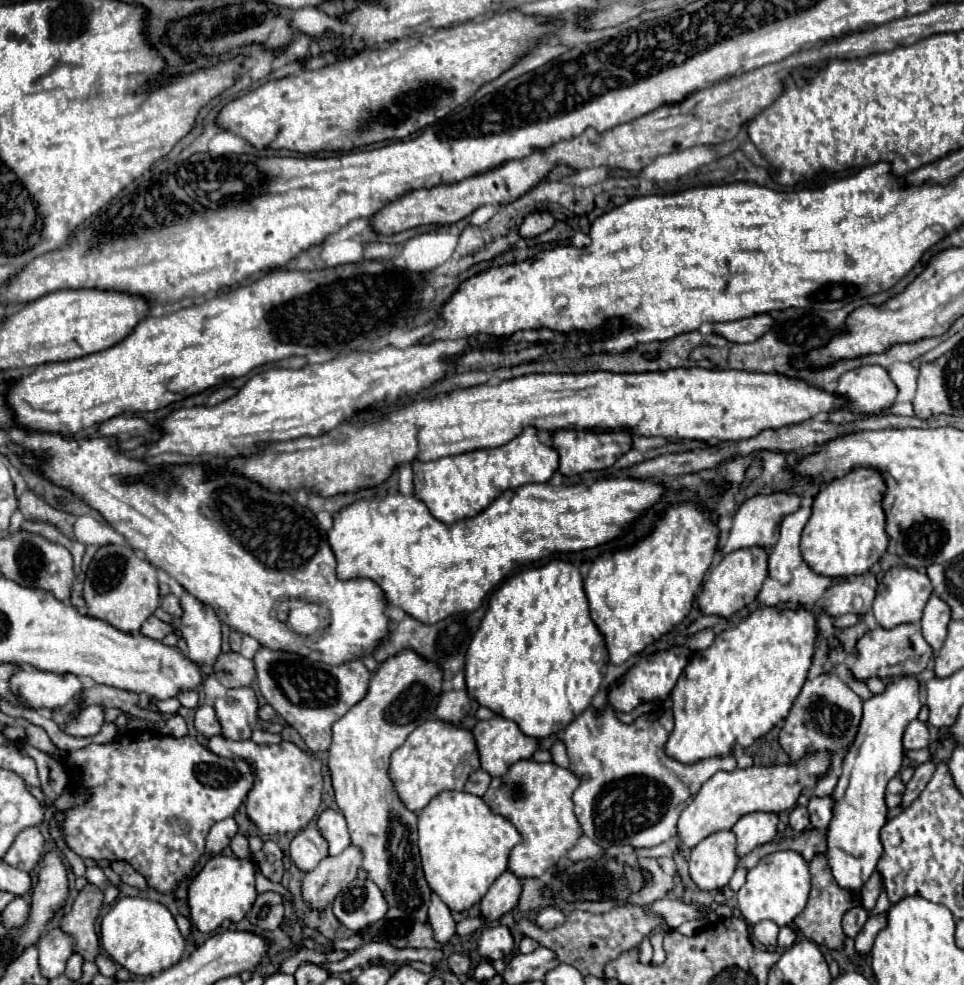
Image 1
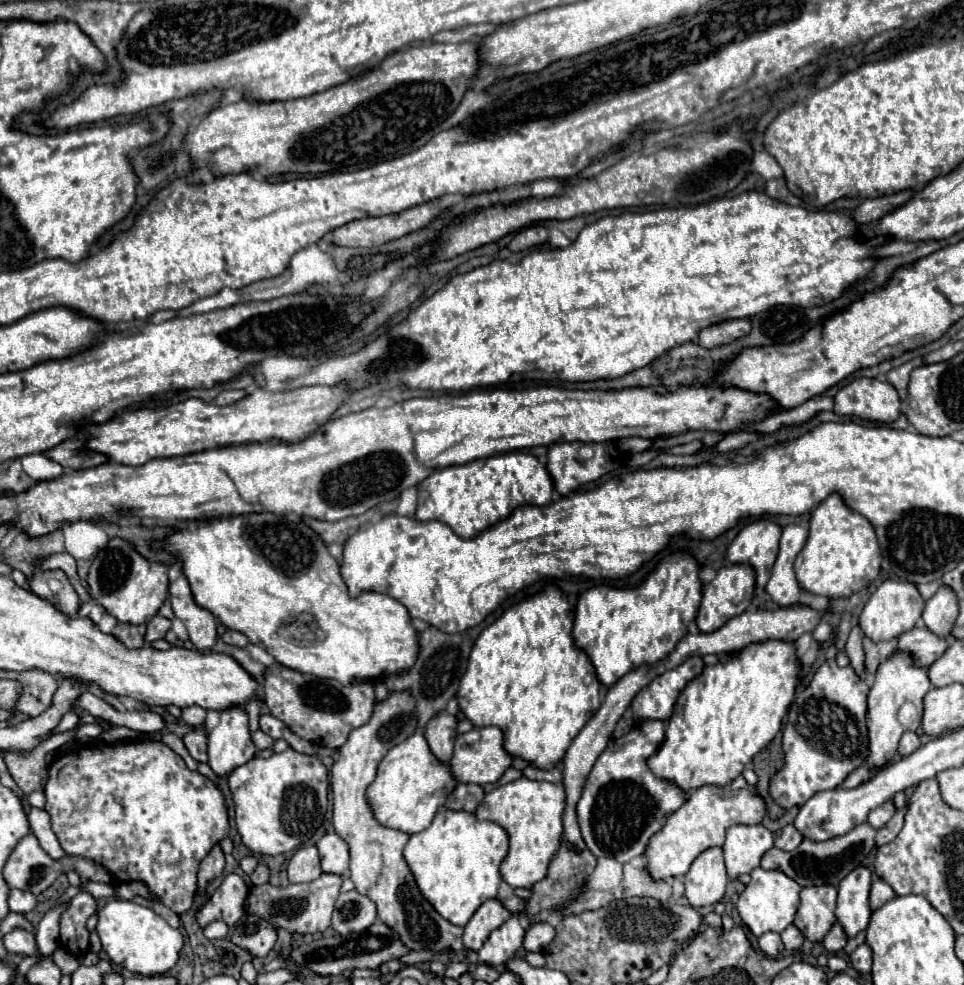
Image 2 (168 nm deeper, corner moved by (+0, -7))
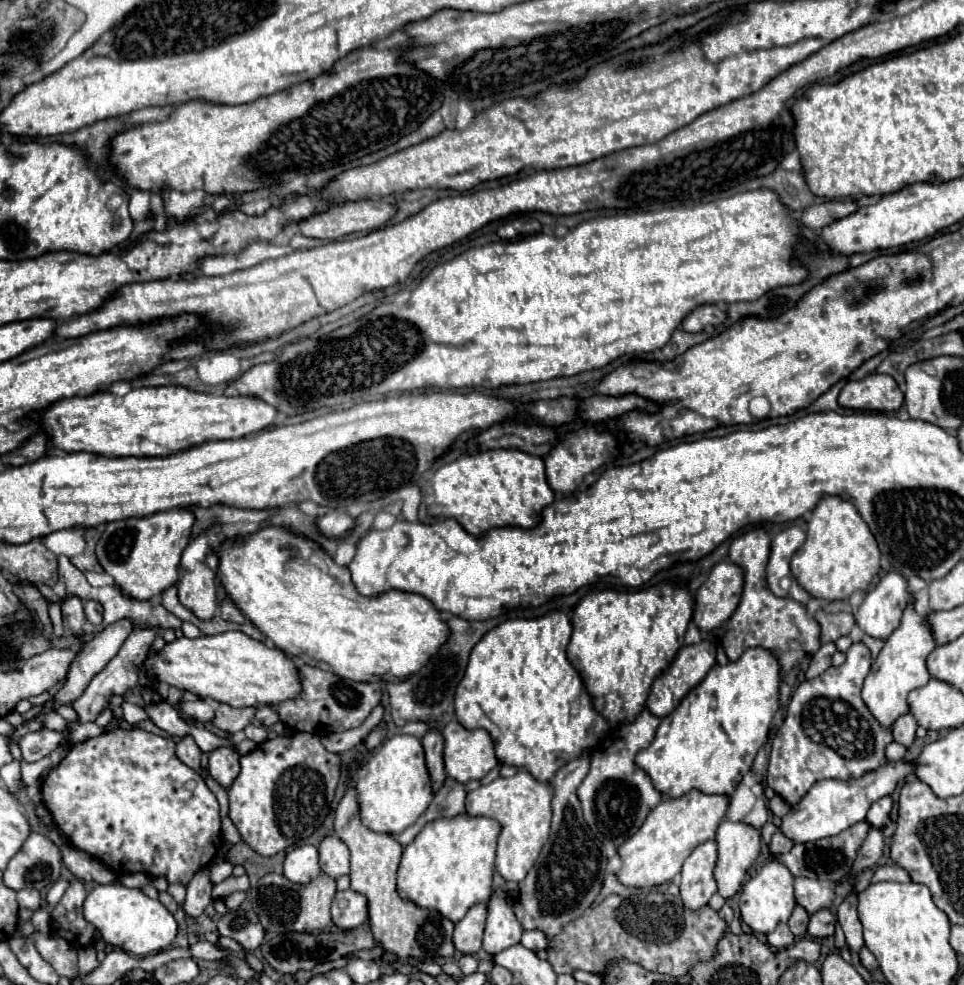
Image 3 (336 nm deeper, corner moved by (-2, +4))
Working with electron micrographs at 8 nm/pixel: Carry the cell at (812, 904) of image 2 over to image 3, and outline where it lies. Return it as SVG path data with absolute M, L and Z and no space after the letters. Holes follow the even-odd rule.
M797 877L793 887L795 887L795 901L801 907L805 907L807 913L815 913L817 909L829 907L835 897L835 885L831 881Z

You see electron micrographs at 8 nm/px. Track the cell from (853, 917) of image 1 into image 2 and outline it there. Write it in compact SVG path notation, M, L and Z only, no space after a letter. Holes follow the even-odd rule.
M835 924L835 926L831 928L831 932L823 938L823 946L825 946L827 952L841 952L841 950L845 948L847 940L849 940L849 936L845 934L843 926L841 926L841 924Z

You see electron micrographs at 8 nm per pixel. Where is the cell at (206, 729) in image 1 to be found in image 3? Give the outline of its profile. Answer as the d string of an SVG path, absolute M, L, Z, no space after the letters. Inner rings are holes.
M191 737L179 739L177 745L175 745L175 753L177 753L177 757L179 757L187 767L199 771L199 765L201 765L201 751L197 749L197 745L195 745L195 741L193 741Z

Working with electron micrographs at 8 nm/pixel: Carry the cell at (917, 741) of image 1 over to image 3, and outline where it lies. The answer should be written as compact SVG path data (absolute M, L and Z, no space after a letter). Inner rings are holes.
M905 713L901 715L893 725L891 725L891 731L893 731L893 739L905 747L909 747L915 739L915 729L917 729L917 723L913 719L911 713Z

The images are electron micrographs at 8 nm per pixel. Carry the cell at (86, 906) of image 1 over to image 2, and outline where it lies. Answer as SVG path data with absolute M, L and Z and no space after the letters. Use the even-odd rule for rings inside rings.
M79 892L75 898L71 898L69 908L61 916L61 944L65 950L69 950L73 956L83 956L89 952L89 930L87 920L97 910L97 900L87 894Z

